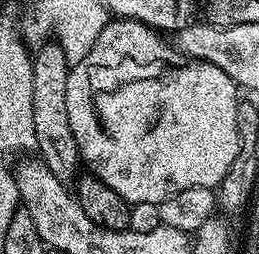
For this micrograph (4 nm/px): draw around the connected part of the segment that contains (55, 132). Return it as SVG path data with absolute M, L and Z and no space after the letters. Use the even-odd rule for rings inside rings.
M46 42L32 53L33 81L31 98L33 99L33 121L35 122L36 155L55 174L55 178L66 182L78 175L79 153L75 134L71 134L71 121L67 119L67 78L71 65L56 42Z

